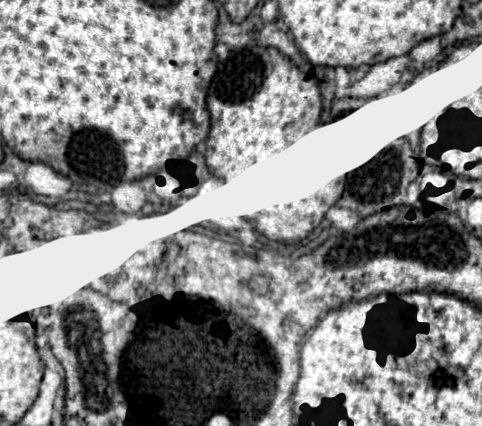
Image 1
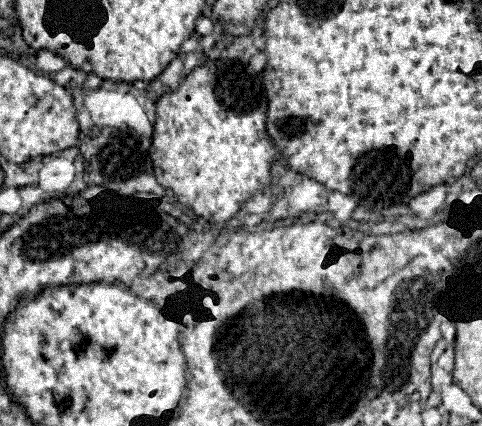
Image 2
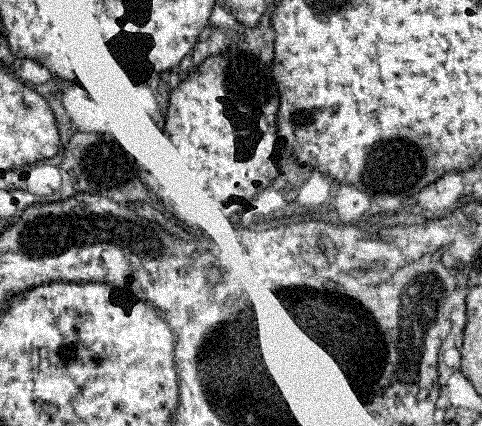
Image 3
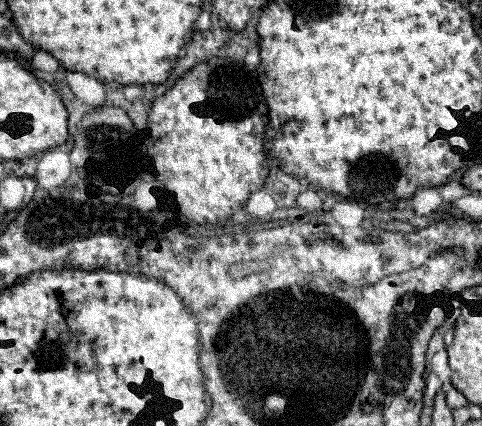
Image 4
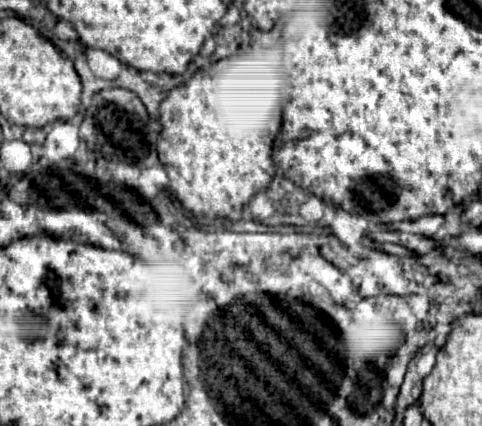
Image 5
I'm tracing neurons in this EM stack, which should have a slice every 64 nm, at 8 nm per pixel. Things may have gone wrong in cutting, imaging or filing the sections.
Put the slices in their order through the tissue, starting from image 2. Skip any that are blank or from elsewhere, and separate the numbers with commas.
2, 3, 1, 4, 5

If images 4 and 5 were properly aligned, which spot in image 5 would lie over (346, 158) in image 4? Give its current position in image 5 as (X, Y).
(353, 174)

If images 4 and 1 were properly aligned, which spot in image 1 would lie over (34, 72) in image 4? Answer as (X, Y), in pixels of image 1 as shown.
(440, 59)

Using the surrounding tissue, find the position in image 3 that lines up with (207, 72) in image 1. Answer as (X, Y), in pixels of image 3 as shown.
(278, 76)

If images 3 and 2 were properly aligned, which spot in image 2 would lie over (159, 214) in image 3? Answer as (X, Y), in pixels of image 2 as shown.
(170, 207)

